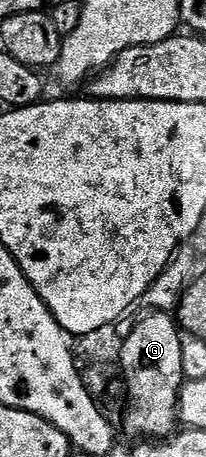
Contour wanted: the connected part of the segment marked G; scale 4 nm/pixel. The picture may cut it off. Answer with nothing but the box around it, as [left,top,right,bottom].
[119,311,185,439]

